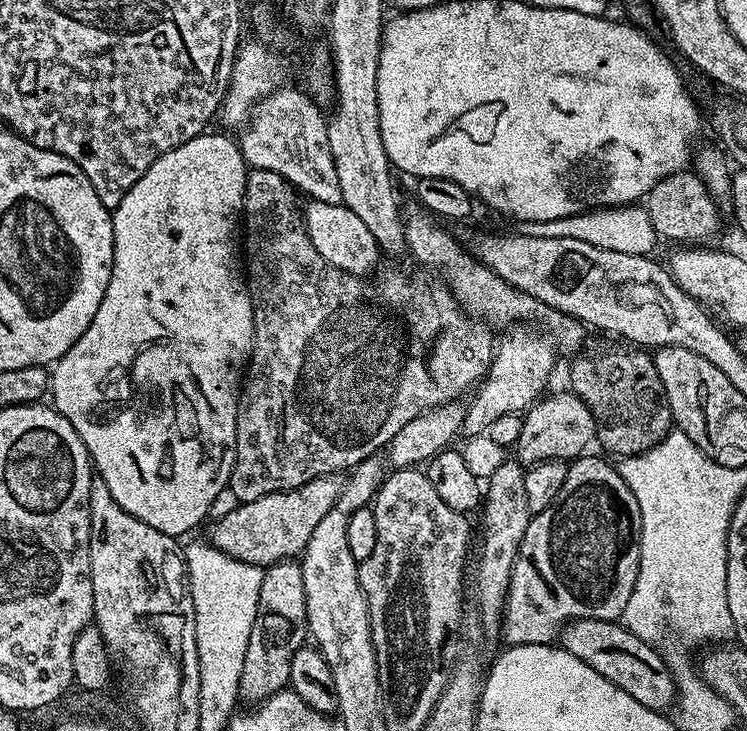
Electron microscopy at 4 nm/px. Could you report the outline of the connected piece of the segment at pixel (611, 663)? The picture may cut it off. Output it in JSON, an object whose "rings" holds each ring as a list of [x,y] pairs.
{"rings":[[[569,620],[558,633],[558,644],[574,654],[574,658],[582,658],[590,670],[598,670],[602,678],[626,690],[626,694],[642,702],[642,706],[655,712],[664,712],[673,707],[678,693],[667,659],[651,644],[630,634],[623,623],[614,620]]]}

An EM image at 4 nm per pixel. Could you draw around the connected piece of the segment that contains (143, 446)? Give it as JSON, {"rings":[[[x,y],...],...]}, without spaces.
{"rings":[[[208,135],[196,136],[190,142],[162,154],[162,158],[155,160],[146,170],[146,174],[142,174],[142,178],[138,178],[138,182],[130,186],[122,202],[114,209],[114,258],[102,306],[98,306],[98,314],[94,314],[86,334],[82,334],[82,338],[78,338],[78,342],[74,342],[74,346],[66,350],[64,357],[50,368],[51,403],[82,438],[92,460],[95,475],[102,482],[106,482],[106,490],[110,490],[114,502],[118,502],[122,510],[134,514],[134,518],[146,522],[146,526],[154,526],[154,530],[162,530],[162,534],[177,538],[183,537],[183,532],[198,527],[200,523],[203,525],[204,515],[214,508],[220,491],[228,487],[236,457],[236,406],[246,375],[248,357],[252,354],[254,338],[252,299],[241,272],[242,244],[238,239],[242,228],[246,178],[250,169],[244,162],[239,143],[233,137],[231,140],[228,136]]]}

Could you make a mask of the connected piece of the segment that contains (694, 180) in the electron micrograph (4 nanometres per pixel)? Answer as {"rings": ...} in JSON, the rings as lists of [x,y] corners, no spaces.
{"rings":[[[692,170],[675,172],[666,178],[662,178],[646,194],[646,211],[657,237],[664,239],[665,236],[668,240],[688,240],[684,242],[691,242],[696,246],[711,241],[708,239],[716,232],[716,208],[712,203],[714,203],[713,197],[708,189],[700,183],[700,177]]]}

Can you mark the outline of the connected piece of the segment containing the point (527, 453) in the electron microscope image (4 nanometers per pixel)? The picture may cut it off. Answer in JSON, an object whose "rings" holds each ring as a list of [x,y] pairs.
{"rings":[[[571,390],[556,392],[553,396],[545,395],[527,409],[522,416],[522,434],[518,434],[518,442],[514,445],[514,456],[521,465],[537,464],[543,460],[562,460],[585,455],[589,451],[588,443],[596,440],[596,423],[590,410],[582,398],[578,398]]]}

